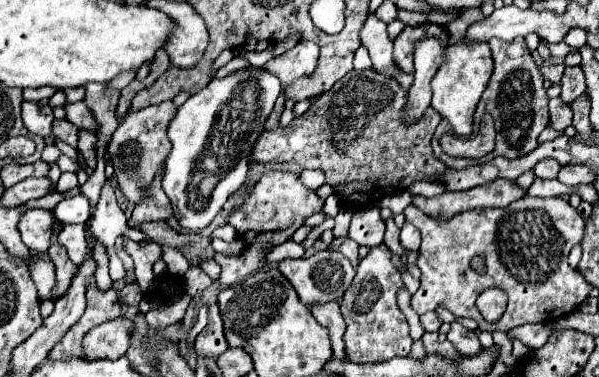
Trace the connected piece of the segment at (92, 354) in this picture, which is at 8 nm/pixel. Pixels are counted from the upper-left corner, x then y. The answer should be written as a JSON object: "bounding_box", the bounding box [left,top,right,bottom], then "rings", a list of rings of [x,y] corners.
{"bounding_box":[84,319,134,359],"rings":[[[128,319],[106,321],[84,335],[84,359],[118,359],[130,347],[130,335],[134,333],[134,323]]]}

